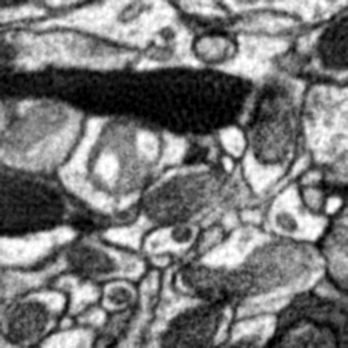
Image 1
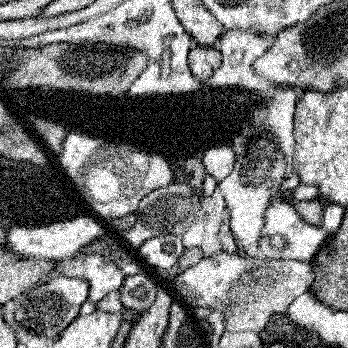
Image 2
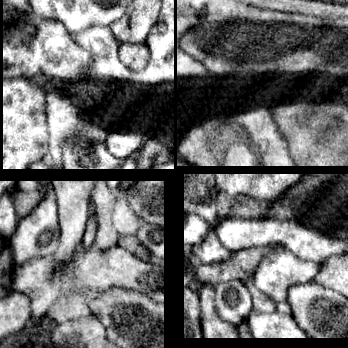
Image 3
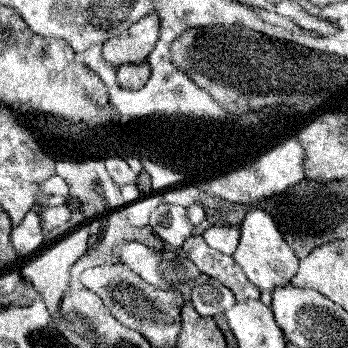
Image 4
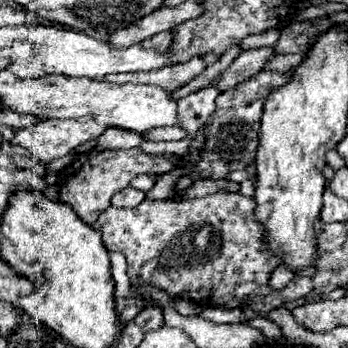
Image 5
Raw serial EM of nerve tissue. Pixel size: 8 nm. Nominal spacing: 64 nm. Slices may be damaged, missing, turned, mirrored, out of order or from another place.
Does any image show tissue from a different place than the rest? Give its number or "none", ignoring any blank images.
5

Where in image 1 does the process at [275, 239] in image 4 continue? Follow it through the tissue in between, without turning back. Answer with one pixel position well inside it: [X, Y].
[83, 293]

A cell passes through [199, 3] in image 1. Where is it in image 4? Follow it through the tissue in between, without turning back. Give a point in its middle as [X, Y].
[135, 46]

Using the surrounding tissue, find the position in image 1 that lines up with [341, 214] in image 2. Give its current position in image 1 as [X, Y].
[340, 205]

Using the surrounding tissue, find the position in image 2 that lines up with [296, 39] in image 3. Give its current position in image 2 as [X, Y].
[46, 59]

